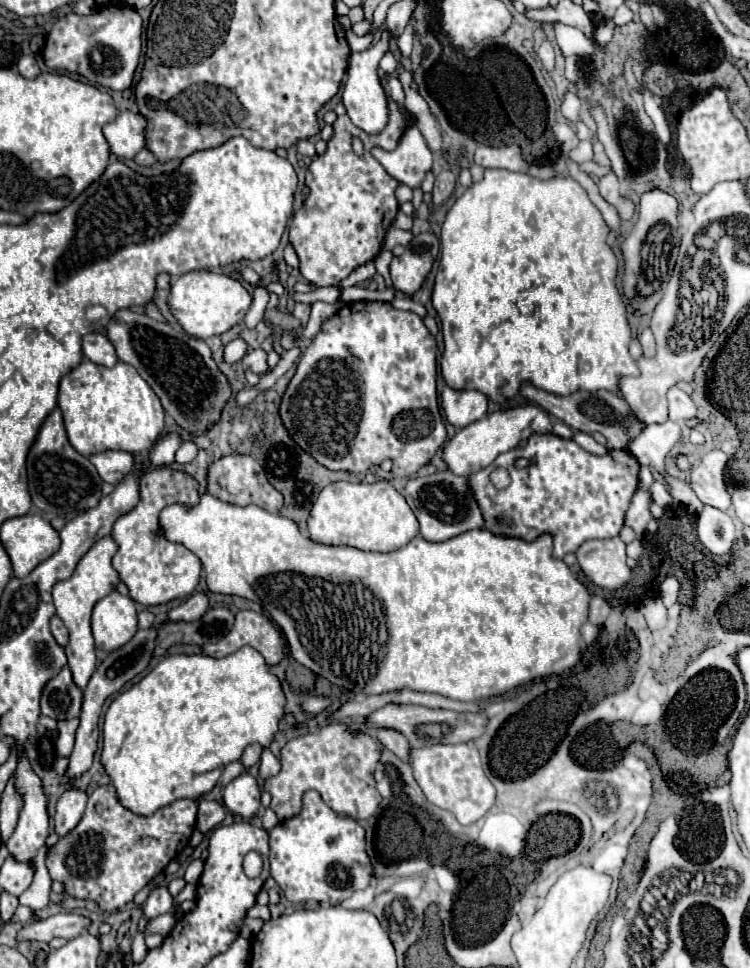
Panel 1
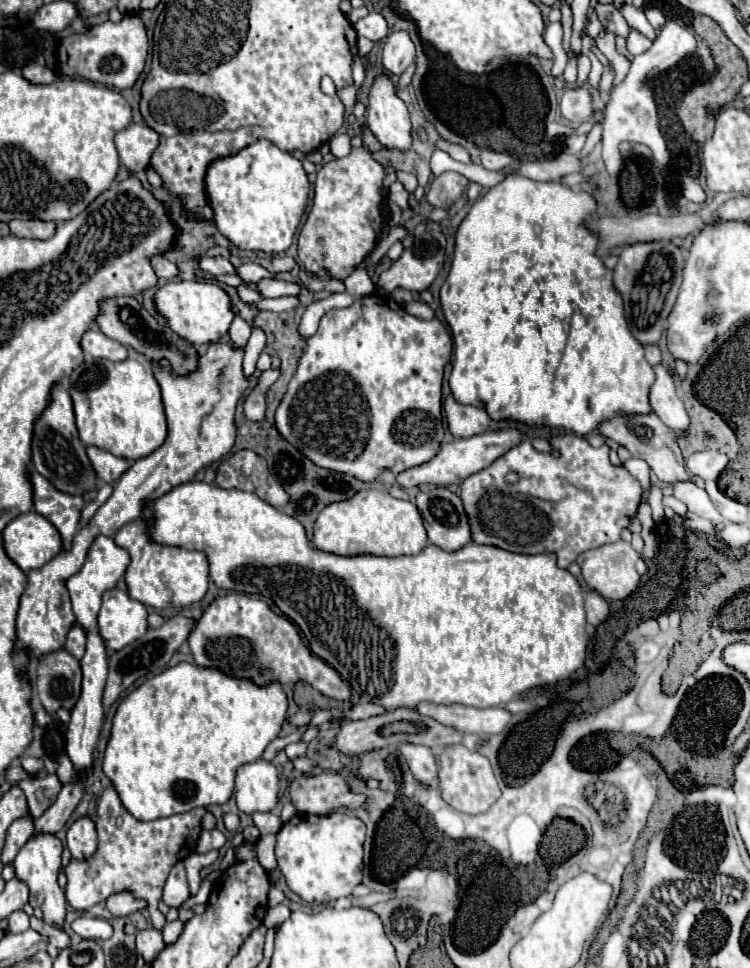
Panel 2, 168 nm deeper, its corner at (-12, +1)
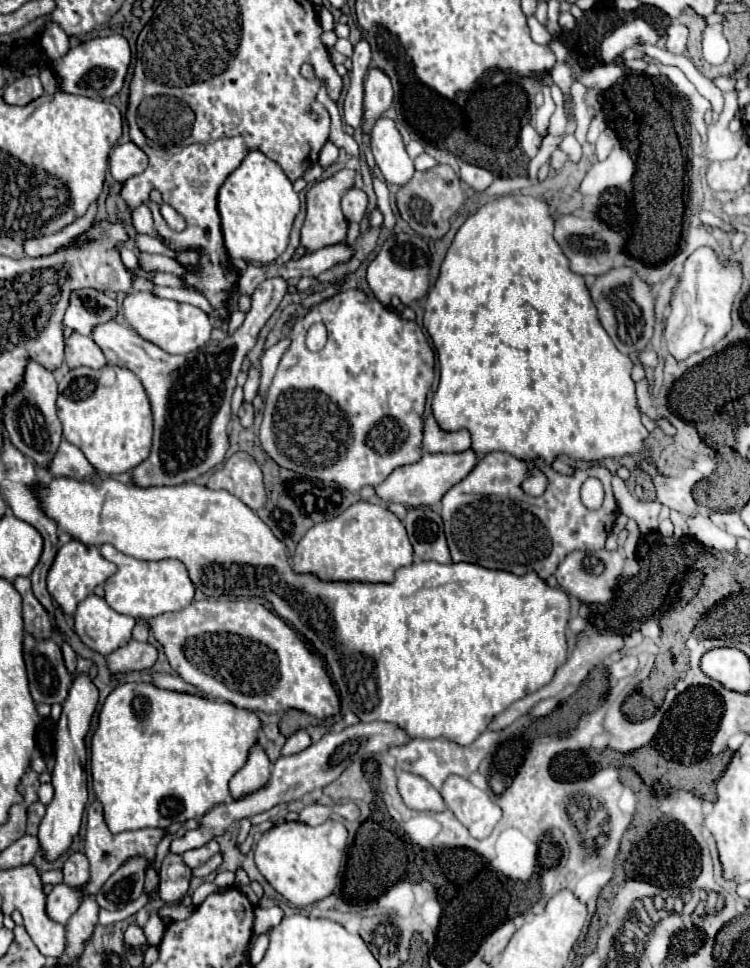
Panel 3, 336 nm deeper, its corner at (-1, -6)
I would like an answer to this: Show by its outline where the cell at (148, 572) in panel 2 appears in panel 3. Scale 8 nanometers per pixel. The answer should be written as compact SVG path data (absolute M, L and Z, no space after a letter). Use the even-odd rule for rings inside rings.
M102 544L100 554L118 566L118 572L104 584L104 600L120 614L132 618L156 618L160 614L186 608L194 598L194 584L180 560L170 558L158 562L138 562L136 558L118 552L112 544Z

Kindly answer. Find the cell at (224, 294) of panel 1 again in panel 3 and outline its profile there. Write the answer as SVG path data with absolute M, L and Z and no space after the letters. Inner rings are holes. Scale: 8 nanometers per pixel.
M132 292L124 298L124 316L128 324L148 342L154 342L170 354L188 354L210 340L212 320L196 306L158 298L154 292Z

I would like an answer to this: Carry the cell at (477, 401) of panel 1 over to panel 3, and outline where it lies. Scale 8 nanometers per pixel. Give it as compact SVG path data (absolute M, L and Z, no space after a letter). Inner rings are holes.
M434 416L424 422L424 450L428 452L464 452L472 446L468 430L446 432L438 426Z

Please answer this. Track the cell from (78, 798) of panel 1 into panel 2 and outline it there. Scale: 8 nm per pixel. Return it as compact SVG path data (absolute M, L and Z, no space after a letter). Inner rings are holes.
M81 817L69 827L67 847L73 855L73 859L77 859L77 861L89 859L97 851L97 833L95 833L95 825L89 817Z

